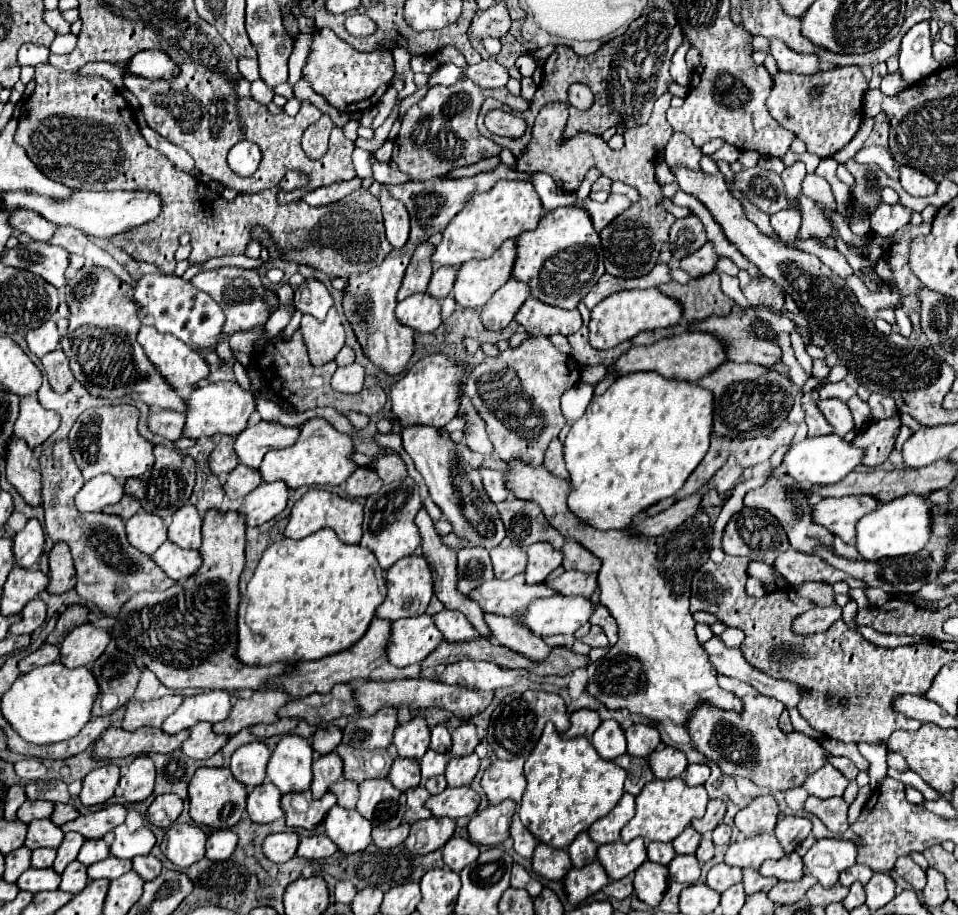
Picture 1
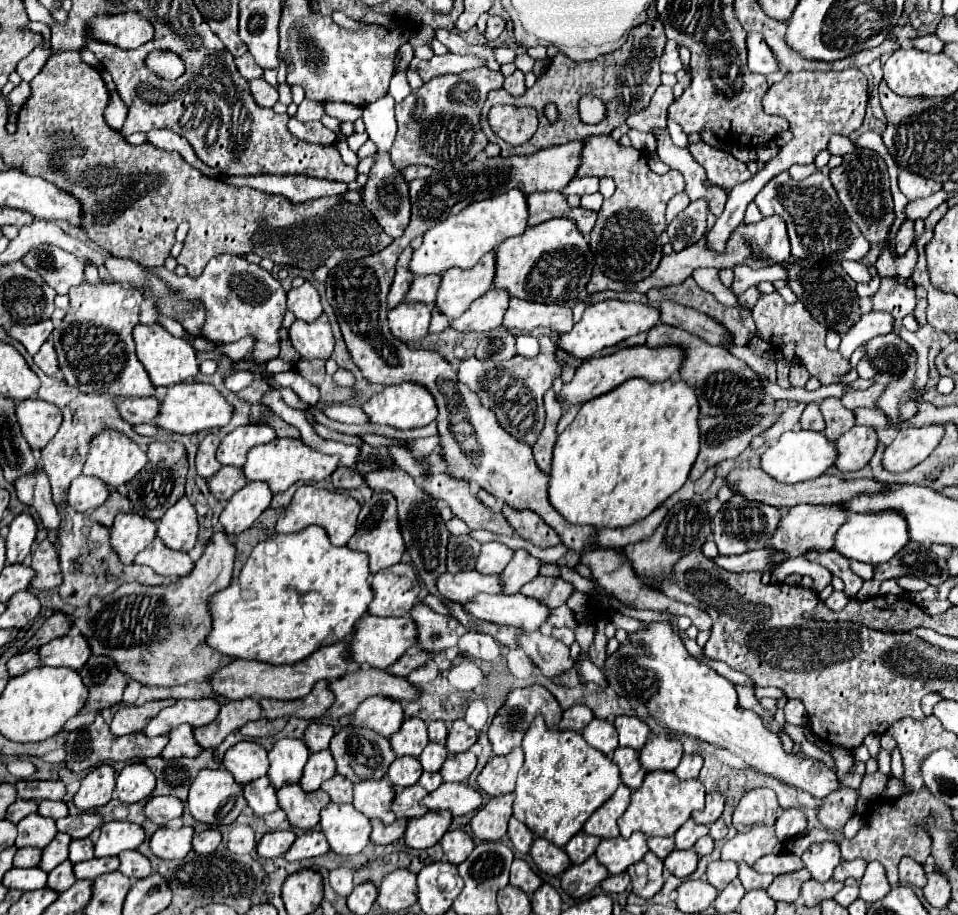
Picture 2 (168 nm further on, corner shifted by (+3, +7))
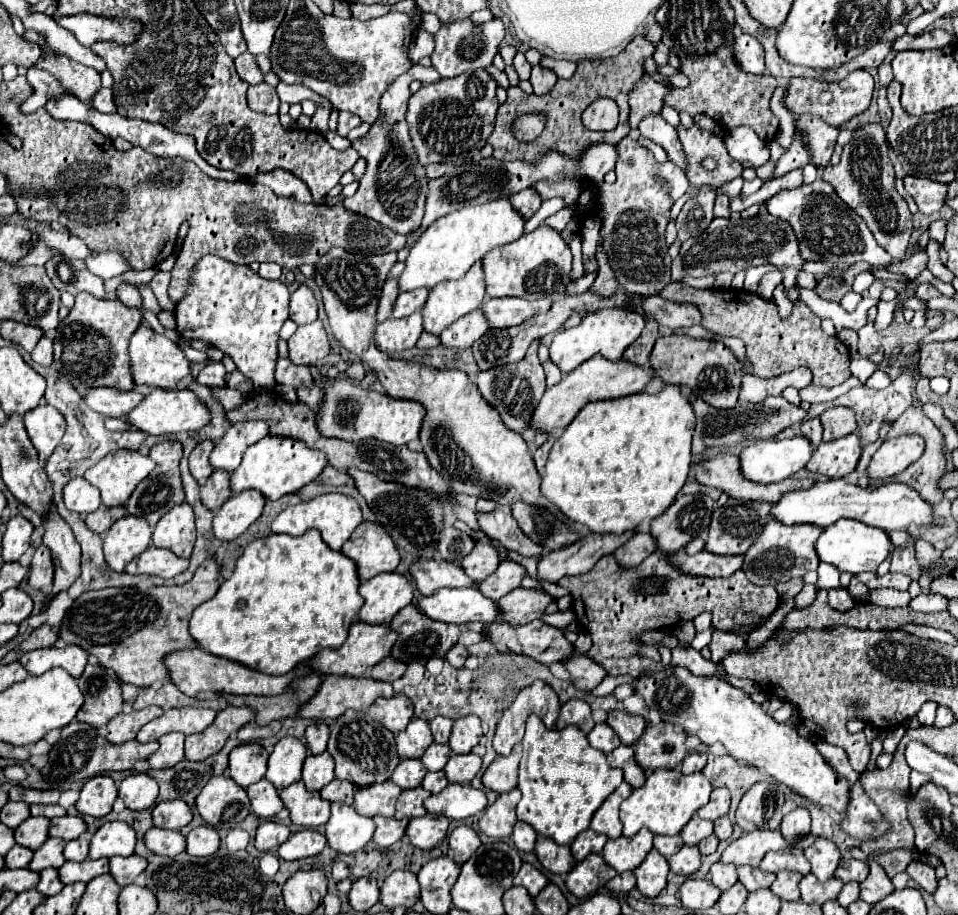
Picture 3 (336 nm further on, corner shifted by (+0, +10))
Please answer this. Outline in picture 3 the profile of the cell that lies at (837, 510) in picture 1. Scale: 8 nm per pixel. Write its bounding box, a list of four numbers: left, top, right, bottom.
[743,519,823,585]

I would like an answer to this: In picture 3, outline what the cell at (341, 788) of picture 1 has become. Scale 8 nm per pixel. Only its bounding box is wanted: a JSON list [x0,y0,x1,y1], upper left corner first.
[321,779,355,805]

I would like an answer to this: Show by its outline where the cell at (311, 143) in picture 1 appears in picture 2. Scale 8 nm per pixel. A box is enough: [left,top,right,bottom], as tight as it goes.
[288,118,336,144]

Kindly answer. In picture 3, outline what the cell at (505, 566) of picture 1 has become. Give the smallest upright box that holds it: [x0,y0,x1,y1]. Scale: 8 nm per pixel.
[461,543,501,581]

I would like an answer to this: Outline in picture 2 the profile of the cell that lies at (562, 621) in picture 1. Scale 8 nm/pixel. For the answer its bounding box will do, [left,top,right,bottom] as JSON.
[462,594,550,632]

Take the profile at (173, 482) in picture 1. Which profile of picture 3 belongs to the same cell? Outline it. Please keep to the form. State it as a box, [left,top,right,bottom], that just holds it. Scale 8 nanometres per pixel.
[125,441,185,525]

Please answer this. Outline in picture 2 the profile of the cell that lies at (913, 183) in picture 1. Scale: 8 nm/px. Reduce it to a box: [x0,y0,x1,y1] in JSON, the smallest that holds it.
[898,170,942,202]

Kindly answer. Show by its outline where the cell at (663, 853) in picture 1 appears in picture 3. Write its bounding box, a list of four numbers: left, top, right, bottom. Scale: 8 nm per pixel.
[653,835,683,857]

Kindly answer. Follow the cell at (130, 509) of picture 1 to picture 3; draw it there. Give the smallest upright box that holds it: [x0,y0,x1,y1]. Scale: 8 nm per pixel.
[85,505,127,535]

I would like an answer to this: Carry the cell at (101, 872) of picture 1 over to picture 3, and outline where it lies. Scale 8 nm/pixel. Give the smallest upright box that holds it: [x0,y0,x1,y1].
[59,857,109,885]

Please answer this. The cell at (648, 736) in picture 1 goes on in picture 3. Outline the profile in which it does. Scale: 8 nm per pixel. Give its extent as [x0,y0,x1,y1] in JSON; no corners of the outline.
[607,711,647,745]

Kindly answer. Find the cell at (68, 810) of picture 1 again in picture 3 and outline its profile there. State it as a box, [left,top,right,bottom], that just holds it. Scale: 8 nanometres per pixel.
[31,805,65,817]

